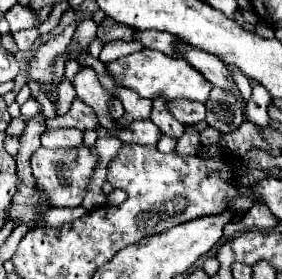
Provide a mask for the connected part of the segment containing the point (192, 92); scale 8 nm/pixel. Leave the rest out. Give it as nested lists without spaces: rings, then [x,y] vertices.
[[[148,48],[106,64],[106,72],[110,78],[116,80],[118,86],[134,90],[136,94],[148,100],[184,96],[184,98],[194,98],[198,102],[206,102],[212,90],[210,82],[206,82],[206,78],[202,78],[202,74],[198,74],[198,70],[194,70],[186,60],[166,58],[166,54],[158,54],[158,50],[148,50]]]

